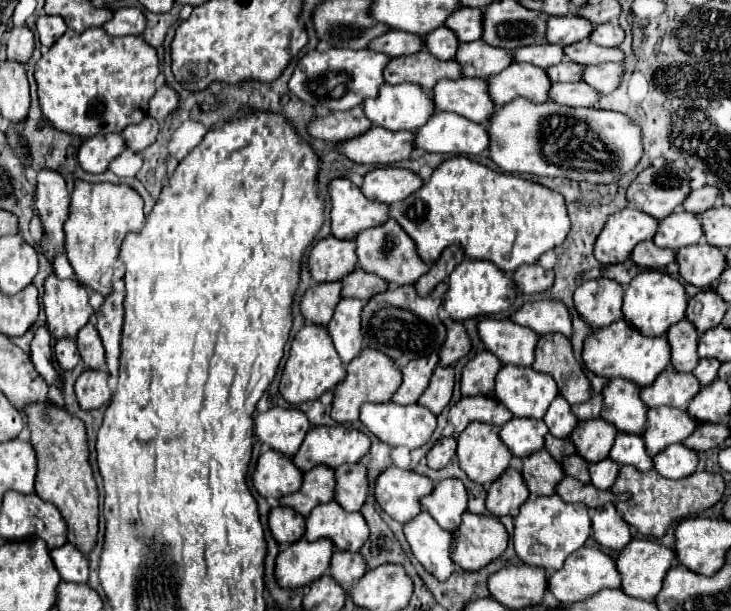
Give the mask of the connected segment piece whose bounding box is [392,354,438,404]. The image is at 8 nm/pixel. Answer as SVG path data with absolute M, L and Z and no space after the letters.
M424 356L424 358L416 358L410 360L406 366L402 366L402 384L396 390L396 394L392 396L392 402L396 404L414 404L418 400L418 396L422 394L422 390L428 388L430 376L434 372L438 364L438 356Z

